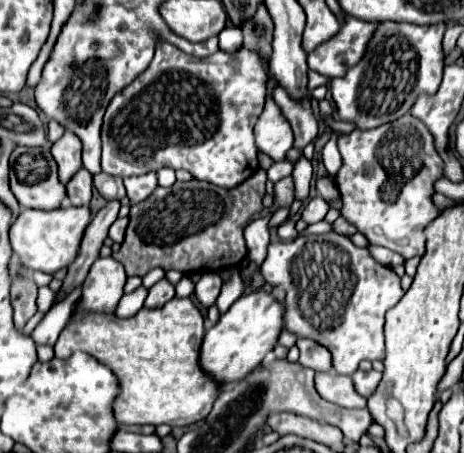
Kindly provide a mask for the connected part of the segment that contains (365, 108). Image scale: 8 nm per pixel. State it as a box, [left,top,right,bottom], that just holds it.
[332,22,446,128]

